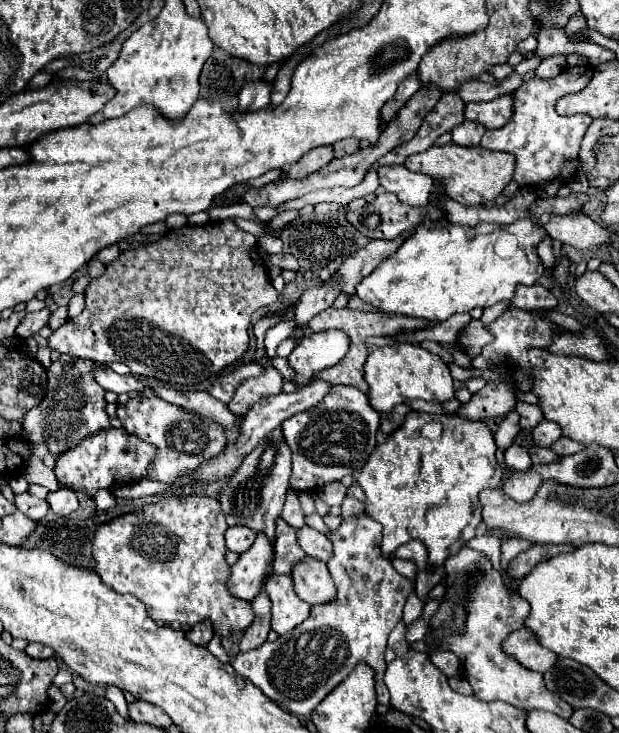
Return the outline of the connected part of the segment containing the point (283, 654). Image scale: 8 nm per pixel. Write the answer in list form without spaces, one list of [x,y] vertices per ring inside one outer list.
[[[363,514],[359,518],[343,520],[343,524],[327,536],[333,542],[333,556],[327,562],[327,568],[337,586],[337,602],[313,606],[311,616],[303,624],[299,624],[295,630],[279,636],[275,642],[265,642],[255,650],[239,652],[237,658],[231,662],[231,666],[235,668],[239,676],[251,680],[267,698],[271,698],[273,702],[277,702],[279,706],[287,708],[289,712],[297,716],[309,716],[315,710],[315,706],[335,686],[339,686],[359,662],[365,662],[375,670],[377,702],[389,706],[389,692],[387,692],[387,686],[383,684],[383,672],[387,670],[387,662],[385,662],[387,638],[391,630],[401,622],[407,594],[413,592],[415,588],[415,580],[407,580],[405,576],[399,576],[399,572],[395,572],[391,564],[391,558],[383,558],[379,554],[381,524],[371,520],[369,516]]]

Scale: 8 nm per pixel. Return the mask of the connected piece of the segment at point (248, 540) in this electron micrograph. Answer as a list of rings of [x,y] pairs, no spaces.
[[[231,526],[225,532],[227,538],[227,548],[233,552],[245,552],[257,538],[257,532],[253,532],[253,528],[245,528],[245,526]]]

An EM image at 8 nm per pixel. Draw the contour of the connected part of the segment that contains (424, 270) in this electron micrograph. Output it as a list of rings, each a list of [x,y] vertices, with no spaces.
[[[531,218],[509,226],[483,222],[477,228],[459,224],[437,226],[435,222],[425,220],[419,224],[415,234],[409,236],[393,256],[381,260],[379,266],[369,276],[365,276],[355,290],[363,302],[373,304],[381,312],[405,314],[425,320],[447,320],[457,312],[471,312],[477,306],[489,308],[501,300],[511,300],[519,284],[531,286],[543,274],[543,262],[537,256],[537,244],[545,234],[547,232],[543,228],[535,228]]]

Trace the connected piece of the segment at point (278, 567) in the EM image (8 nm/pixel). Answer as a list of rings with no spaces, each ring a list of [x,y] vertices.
[[[281,516],[275,520],[277,524],[277,538],[275,538],[275,574],[291,574],[291,568],[295,568],[297,560],[305,560],[305,552],[297,544],[297,528],[289,526]]]

